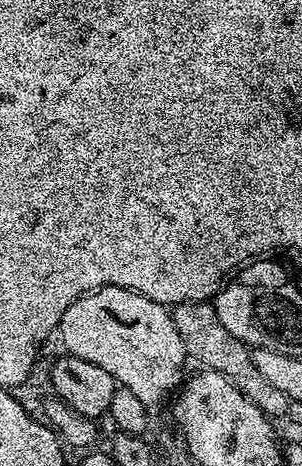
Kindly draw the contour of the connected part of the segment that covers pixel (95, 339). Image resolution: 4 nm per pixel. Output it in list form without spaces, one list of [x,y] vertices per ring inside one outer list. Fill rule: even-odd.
[[[104,286],[89,291],[66,308],[58,327],[58,336],[62,338],[63,349],[67,353],[105,368],[123,389],[133,392],[149,408],[156,408],[169,393],[170,396],[184,376],[182,368],[188,357],[182,338],[174,327],[171,311],[160,302],[121,286]]]

